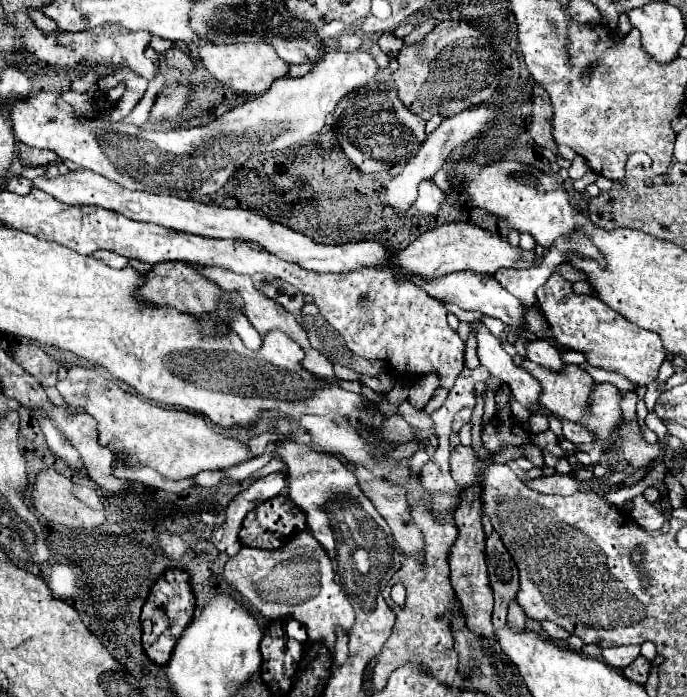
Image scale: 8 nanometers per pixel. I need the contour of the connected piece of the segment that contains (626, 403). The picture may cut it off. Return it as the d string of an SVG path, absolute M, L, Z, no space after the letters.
M624 393L620 405L622 405L626 421L636 421L636 403L638 403L638 395L636 393Z

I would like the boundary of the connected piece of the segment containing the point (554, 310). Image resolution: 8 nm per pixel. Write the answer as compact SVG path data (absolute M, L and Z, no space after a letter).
M558 273L536 291L536 297L554 337L572 351L584 351L592 367L616 371L638 385L648 385L656 379L658 369L666 359L666 349L656 333L626 321L620 313L612 311L592 295L576 295L570 281L562 279Z

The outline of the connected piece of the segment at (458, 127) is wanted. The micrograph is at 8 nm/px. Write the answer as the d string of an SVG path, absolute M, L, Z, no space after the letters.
M472 107L472 109L466 109L454 117L448 117L440 123L440 127L436 131L430 133L430 137L424 141L424 145L420 147L420 151L406 163L406 167L396 175L394 183L388 183L384 187L384 201L390 209L394 209L398 215L404 215L416 201L416 195L418 195L418 185L424 181L424 179L434 179L434 175L444 167L450 151L466 141L470 141L478 131L482 131L490 121L494 119L492 111L488 107Z

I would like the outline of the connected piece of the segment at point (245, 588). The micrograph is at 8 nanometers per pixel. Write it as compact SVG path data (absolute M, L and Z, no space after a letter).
M300 531L276 551L242 547L238 555L230 557L224 565L224 581L234 587L266 623L284 617L302 623L308 633L308 645L324 643L328 651L334 651L336 629L342 627L350 633L356 621L346 593L334 583L332 559L310 531Z

